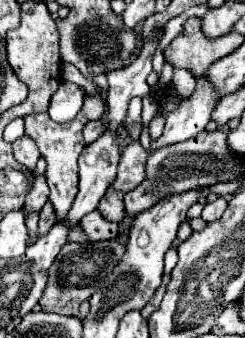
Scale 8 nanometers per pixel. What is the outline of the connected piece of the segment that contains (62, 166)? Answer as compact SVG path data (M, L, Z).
M94 95L94 97L86 97L84 111L80 111L78 117L74 117L66 125L58 125L56 121L52 121L47 112L24 117L24 135L28 135L30 139L36 141L42 157L46 157L46 163L48 163L46 179L48 179L48 187L50 187L50 203L54 207L56 221L64 221L68 217L68 211L78 193L78 157L80 157L82 149L86 147L84 139L82 139L82 125L92 119L102 119L104 109L106 109L106 105L104 105L102 97Z

